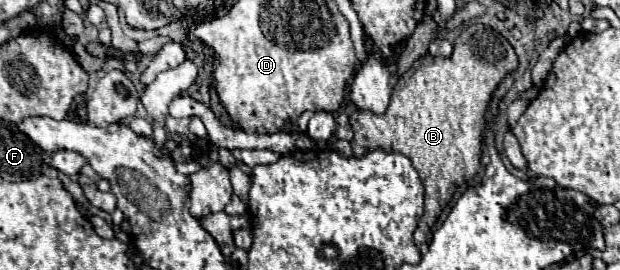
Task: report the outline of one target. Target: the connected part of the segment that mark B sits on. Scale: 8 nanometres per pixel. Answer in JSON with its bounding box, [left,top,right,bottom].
[349,23,517,227]

